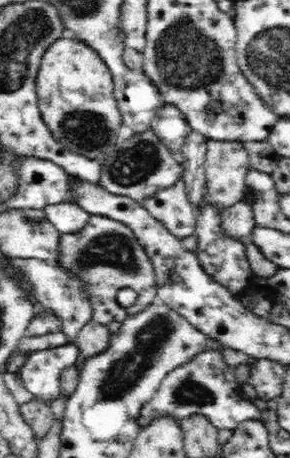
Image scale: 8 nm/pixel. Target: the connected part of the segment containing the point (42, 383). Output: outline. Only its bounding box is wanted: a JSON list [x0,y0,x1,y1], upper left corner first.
[17,342,79,401]

